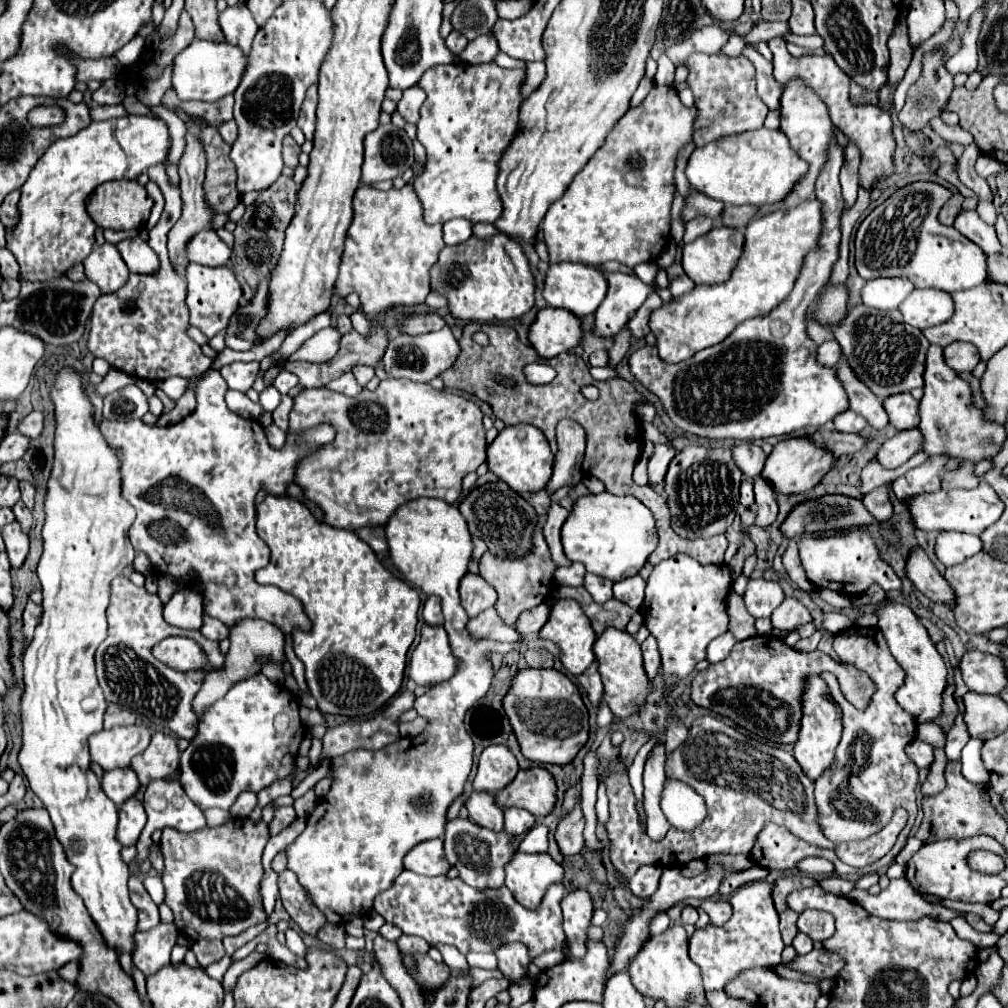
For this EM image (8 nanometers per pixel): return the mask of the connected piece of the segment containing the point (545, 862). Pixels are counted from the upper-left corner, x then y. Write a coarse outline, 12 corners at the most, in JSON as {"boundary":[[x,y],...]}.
{"boundary":[[522,853],[506,865],[506,887],[538,909],[564,869],[548,853]]}

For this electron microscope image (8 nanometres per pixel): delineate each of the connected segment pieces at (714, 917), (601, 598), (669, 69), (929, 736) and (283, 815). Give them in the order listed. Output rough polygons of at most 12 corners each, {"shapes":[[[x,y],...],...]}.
{"shapes":[[[706,899],[700,907],[710,915],[712,925],[720,925],[730,917],[726,901]],[[586,573],[584,589],[596,603],[612,599],[612,581]],[[666,55],[657,60],[656,85],[671,86],[676,67]],[[922,723],[918,739],[944,747],[946,735],[936,723]],[[280,807],[270,823],[270,835],[278,835],[296,819],[294,807]]]}

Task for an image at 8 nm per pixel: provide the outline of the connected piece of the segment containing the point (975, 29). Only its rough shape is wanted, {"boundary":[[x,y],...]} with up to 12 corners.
{"boundary":[[986,7],[968,19],[960,51],[946,61],[952,76],[970,74],[978,67],[976,39],[988,15]]}

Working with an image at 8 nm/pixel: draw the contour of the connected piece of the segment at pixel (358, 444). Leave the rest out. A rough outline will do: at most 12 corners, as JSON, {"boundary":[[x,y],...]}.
{"boundary":[[390,377],[294,397],[336,439],[294,483],[340,529],[456,503],[486,461],[478,405]]}

